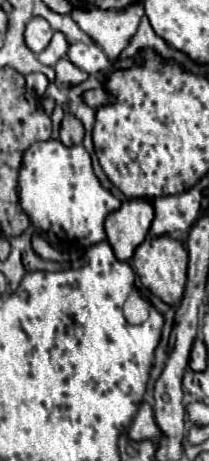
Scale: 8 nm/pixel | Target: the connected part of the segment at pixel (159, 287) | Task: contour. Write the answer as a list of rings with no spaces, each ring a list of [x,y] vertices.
[[[161,236],[161,238],[153,238],[153,240],[145,240],[133,256],[133,264],[135,270],[143,282],[143,286],[153,292],[155,296],[159,296],[165,304],[179,304],[185,292],[185,282],[187,282],[187,250],[183,248],[181,242],[169,238],[169,236]]]

